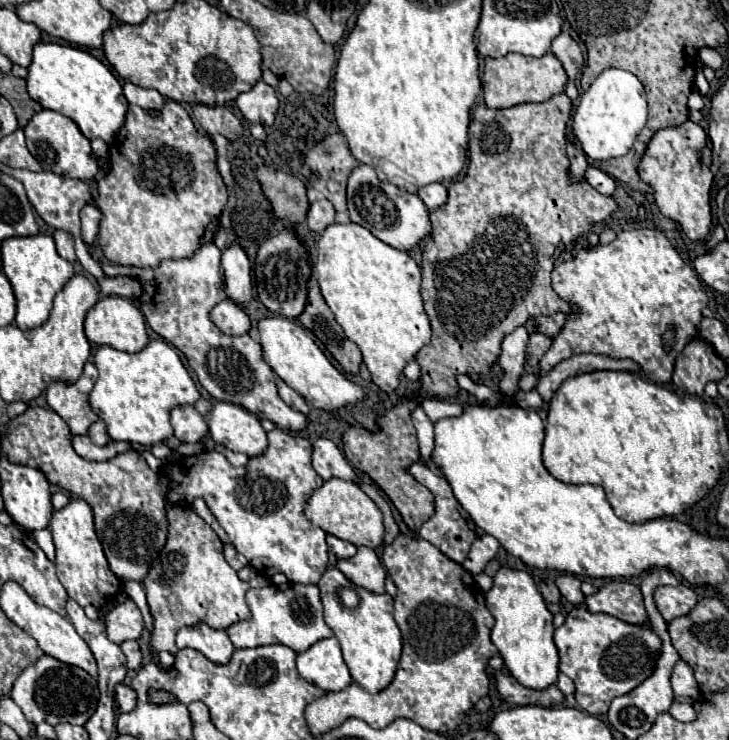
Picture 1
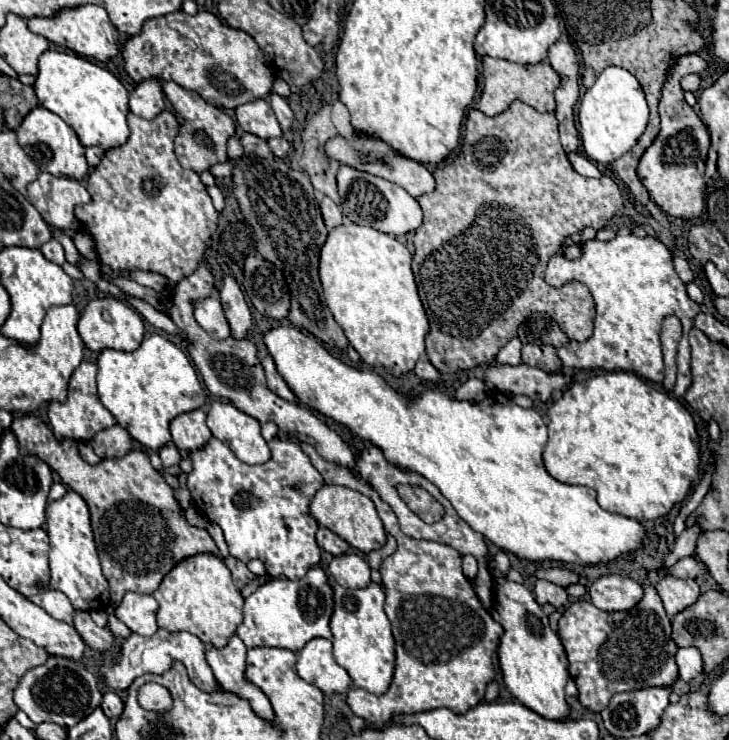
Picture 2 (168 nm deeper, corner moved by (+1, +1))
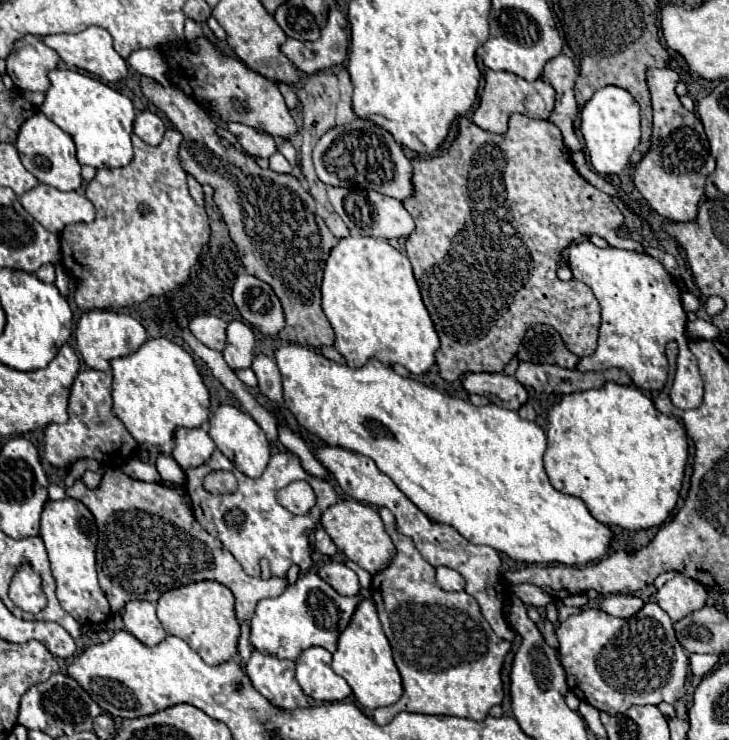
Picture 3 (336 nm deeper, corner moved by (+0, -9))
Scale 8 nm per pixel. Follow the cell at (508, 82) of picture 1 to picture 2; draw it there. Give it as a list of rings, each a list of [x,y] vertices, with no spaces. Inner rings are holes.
[[[484,57],[482,59],[482,75],[484,75],[484,87],[482,87],[482,97],[480,97],[478,109],[484,115],[494,117],[494,115],[506,111],[508,105],[516,99],[534,107],[540,113],[554,111],[554,105],[556,105],[554,91],[560,85],[560,77],[550,67],[550,63],[546,59],[542,63],[536,63],[536,65],[520,65],[520,63],[512,63],[512,61],[506,61],[506,59]]]

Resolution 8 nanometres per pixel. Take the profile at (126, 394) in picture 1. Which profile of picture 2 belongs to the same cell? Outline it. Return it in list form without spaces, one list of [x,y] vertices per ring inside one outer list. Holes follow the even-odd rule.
[[[152,333],[150,337],[146,337],[136,351],[126,353],[126,351],[116,351],[116,349],[104,349],[100,353],[100,357],[98,357],[98,397],[100,397],[102,405],[116,417],[118,425],[128,429],[132,439],[136,439],[138,443],[142,443],[150,449],[160,449],[162,445],[170,443],[168,425],[176,415],[200,409],[206,401],[202,385],[198,381],[198,375],[188,359],[188,355],[160,333]]]

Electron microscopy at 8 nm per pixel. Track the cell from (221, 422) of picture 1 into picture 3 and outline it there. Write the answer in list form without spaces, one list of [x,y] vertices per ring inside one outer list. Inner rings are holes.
[[[221,405],[211,421],[209,421],[209,435],[211,439],[215,441],[217,449],[227,457],[231,459],[231,463],[241,471],[245,473],[247,477],[259,477],[267,463],[269,463],[269,443],[265,439],[265,433],[261,431],[261,427],[253,421],[251,415],[247,413],[241,413],[237,407],[231,407],[231,405]]]

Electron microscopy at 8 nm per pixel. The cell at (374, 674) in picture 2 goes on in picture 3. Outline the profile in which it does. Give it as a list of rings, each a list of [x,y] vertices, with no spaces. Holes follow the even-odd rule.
[[[365,597],[359,601],[349,625],[339,635],[337,651],[333,653],[331,667],[337,675],[341,675],[349,683],[355,699],[367,709],[393,705],[403,695],[401,675],[395,667],[391,645],[381,629],[381,623],[377,617],[377,607],[371,597]]]

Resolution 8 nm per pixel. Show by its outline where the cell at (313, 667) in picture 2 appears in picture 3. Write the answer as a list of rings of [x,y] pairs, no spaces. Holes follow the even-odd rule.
[[[309,647],[297,659],[297,681],[315,701],[345,701],[351,687],[331,669],[331,653],[323,647]]]

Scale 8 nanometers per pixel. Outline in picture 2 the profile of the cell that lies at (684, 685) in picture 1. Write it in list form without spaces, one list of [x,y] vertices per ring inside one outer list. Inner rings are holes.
[[[682,647],[682,649],[678,649],[676,663],[678,663],[678,671],[680,671],[680,679],[682,681],[694,679],[704,669],[702,653],[696,647]]]

